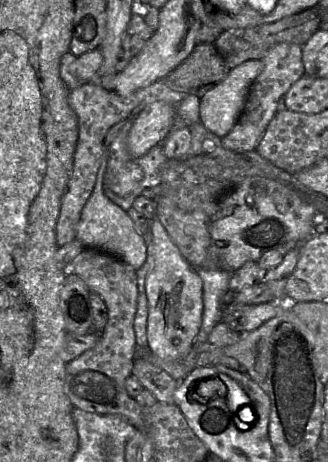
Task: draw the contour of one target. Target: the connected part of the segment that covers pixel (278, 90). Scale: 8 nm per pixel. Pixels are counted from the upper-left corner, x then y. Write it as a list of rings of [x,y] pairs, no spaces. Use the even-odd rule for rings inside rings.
[[[279,43],[265,56],[263,69],[252,83],[243,111],[232,130],[221,138],[224,148],[236,153],[254,151],[276,112],[284,108],[282,100],[290,87],[305,74],[302,58],[302,45],[297,43]]]

